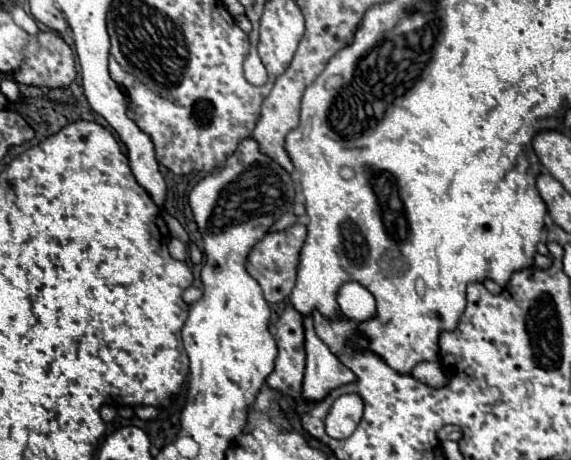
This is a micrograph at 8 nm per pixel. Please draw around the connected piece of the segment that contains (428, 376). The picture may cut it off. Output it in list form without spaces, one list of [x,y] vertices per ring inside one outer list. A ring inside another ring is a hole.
[[[421,361],[421,363],[417,363],[411,375],[415,379],[421,379],[423,383],[429,383],[431,387],[441,387],[441,385],[447,383],[447,377],[443,375],[441,365],[433,363],[433,361]]]

